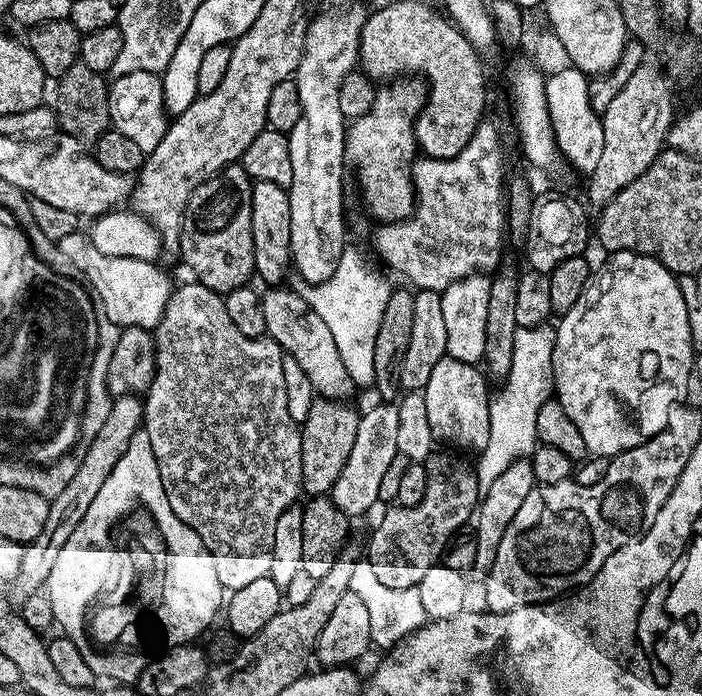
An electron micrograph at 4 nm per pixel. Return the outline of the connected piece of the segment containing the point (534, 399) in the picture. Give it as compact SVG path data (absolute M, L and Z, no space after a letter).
M552 326L517 328L514 334L514 362L510 362L510 374L502 382L501 388L504 389L497 396L495 393L490 403L490 440L474 464L482 496L490 490L491 483L502 474L502 470L506 470L506 466L531 457L537 447L538 410L542 410L554 392L552 359L555 341L556 329Z

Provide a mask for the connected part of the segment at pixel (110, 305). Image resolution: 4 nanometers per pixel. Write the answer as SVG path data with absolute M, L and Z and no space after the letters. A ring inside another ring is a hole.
M66 238L60 240L59 246L60 252L70 258L71 264L78 266L80 276L84 280L88 279L87 287L94 293L99 307L104 307L103 319L114 322L121 329L138 326L155 330L160 325L162 314L174 291L174 283L159 268L159 263L142 258L118 258L102 254L102 250L96 251L96 254L84 254L84 258L78 262L78 250L68 250Z

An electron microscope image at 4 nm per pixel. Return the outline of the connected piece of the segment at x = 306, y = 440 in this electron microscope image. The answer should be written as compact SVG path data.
M316 398L310 406L310 414L306 414L300 429L302 438L302 482L301 489L309 497L328 496L334 482L338 482L338 474L342 474L342 466L346 466L346 458L350 458L350 449L354 447L354 437L358 435L359 411L355 412L350 405L344 404L340 398Z

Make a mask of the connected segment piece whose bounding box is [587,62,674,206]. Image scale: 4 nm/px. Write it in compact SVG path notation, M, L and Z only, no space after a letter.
M645 62L630 77L610 106L602 114L604 121L604 145L598 166L587 177L589 205L603 206L622 190L634 182L656 161L665 147L668 129L674 123L672 116L672 92L665 73L651 62Z

